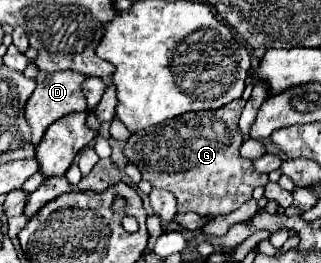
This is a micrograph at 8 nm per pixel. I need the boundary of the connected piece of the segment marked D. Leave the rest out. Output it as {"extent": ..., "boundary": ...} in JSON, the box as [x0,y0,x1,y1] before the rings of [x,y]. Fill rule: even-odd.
{"extent":[25,70,89,144],"boundary":[[[41,70],[37,74],[37,88],[35,88],[31,100],[27,100],[27,108],[25,108],[25,116],[27,116],[27,122],[31,124],[35,144],[41,142],[47,126],[53,124],[55,120],[59,120],[71,112],[87,110],[87,100],[83,96],[83,88],[81,88],[81,84],[87,78],[89,76],[85,76],[81,72],[73,72],[73,70],[63,70],[63,72],[43,72]]]}

